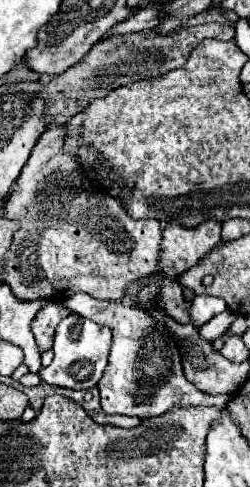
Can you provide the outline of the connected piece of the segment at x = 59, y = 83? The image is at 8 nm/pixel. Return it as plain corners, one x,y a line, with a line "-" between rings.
202,24
194,28
182,28
176,32
170,32
166,36
158,36
156,32
138,32
138,34
122,34
122,36
110,36
110,40
102,40
94,44
94,48
72,68
68,68
64,74
54,76
50,84
44,88
44,96
48,100
48,112
46,122
48,124
66,124
76,112
86,108
96,98
104,98
108,92
126,86
130,82
142,80
142,78
154,78
162,76
174,68
180,68
194,46
198,46
206,38
216,40
232,40
234,28
222,26
222,24

